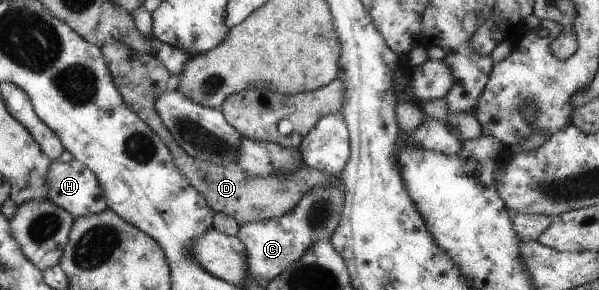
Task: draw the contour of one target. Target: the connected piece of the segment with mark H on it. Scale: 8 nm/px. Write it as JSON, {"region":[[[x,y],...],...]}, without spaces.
{"region":[[[75,158],[69,162],[53,161],[44,180],[48,184],[48,200],[76,217],[97,214],[108,207],[95,173]]]}

